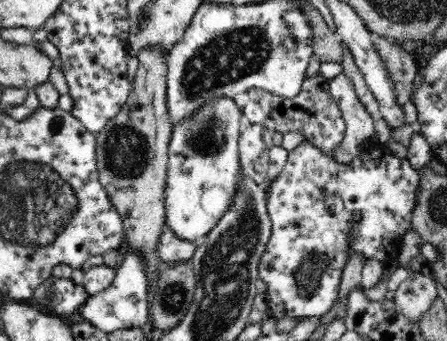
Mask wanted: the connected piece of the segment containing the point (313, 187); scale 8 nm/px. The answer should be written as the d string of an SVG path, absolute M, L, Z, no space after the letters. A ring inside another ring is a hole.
M307 140L288 153L286 165L270 184L268 192L266 207L272 229L270 241L260 258L258 275L267 285L268 308L276 320L287 316L322 317L337 298L342 270L351 252L361 253L365 260L383 260L385 264L395 258L395 240L411 230L415 193L422 171L411 168L409 160L395 160L395 156L371 158L366 152L361 152L361 156L349 163L340 163Z

